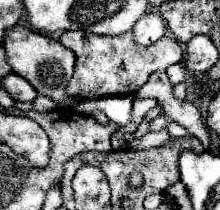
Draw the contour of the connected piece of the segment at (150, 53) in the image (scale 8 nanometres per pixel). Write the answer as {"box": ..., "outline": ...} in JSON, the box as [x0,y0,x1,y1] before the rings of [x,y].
{"box":[61,32,183,98],"outline":[[[63,32],[61,42],[77,56],[75,74],[67,86],[71,98],[103,98],[103,96],[127,96],[139,90],[139,86],[157,70],[167,70],[171,64],[183,60],[183,50],[177,40],[163,36],[151,46],[139,46],[131,32],[121,36],[99,36],[91,32]]]}

